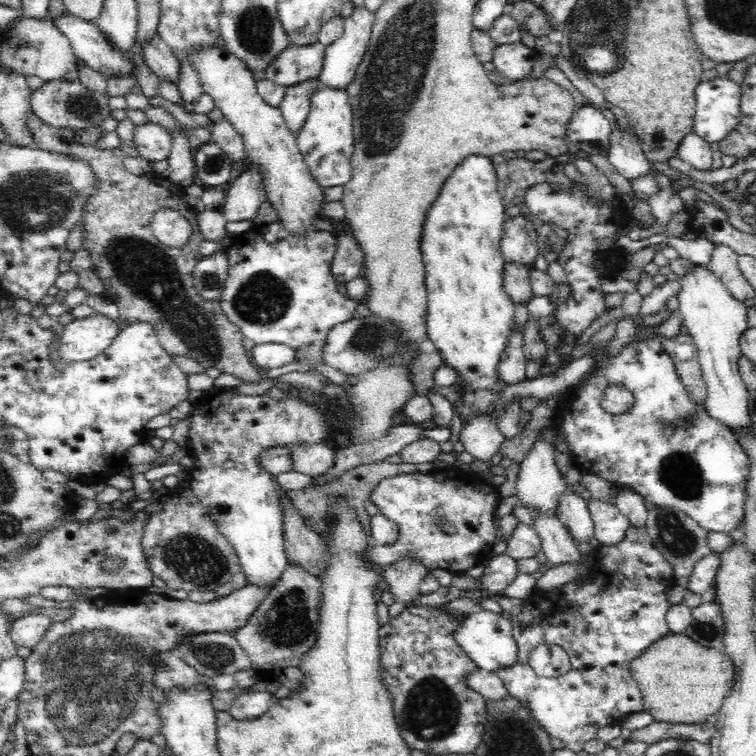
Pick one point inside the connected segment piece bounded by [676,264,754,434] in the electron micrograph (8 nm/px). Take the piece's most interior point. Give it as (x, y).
(715, 320)

